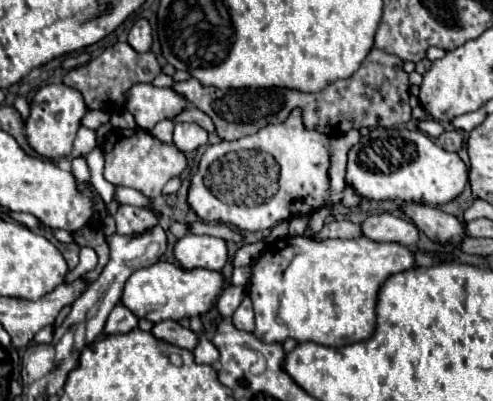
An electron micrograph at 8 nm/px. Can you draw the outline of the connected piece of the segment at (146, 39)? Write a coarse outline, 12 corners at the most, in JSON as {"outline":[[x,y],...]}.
{"outline":[[138,19],[128,33],[128,43],[140,53],[152,47],[148,19]]}

